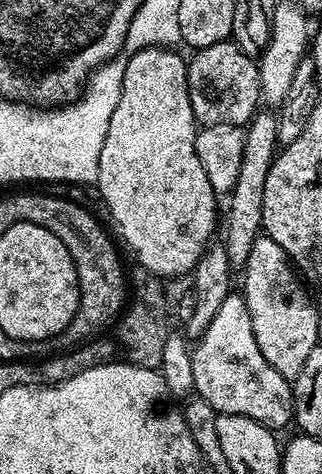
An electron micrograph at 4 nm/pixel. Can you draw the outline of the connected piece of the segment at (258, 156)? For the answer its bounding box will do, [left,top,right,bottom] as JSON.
[223,110,278,269]

